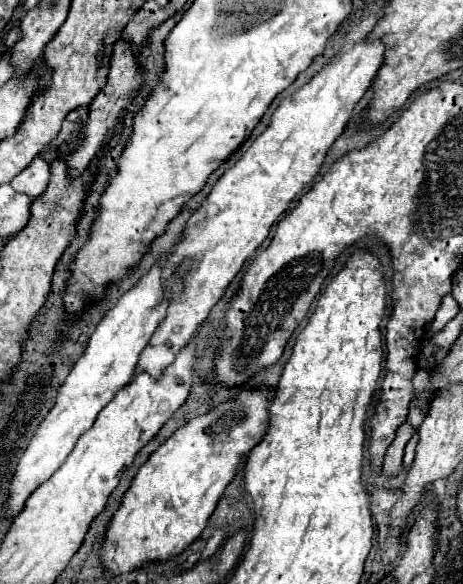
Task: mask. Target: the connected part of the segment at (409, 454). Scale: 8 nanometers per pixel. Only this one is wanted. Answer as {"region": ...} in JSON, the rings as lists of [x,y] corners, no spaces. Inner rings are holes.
{"region":[[[415,433],[404,449],[403,463],[407,467],[411,466],[414,461],[418,440],[418,434]]]}

